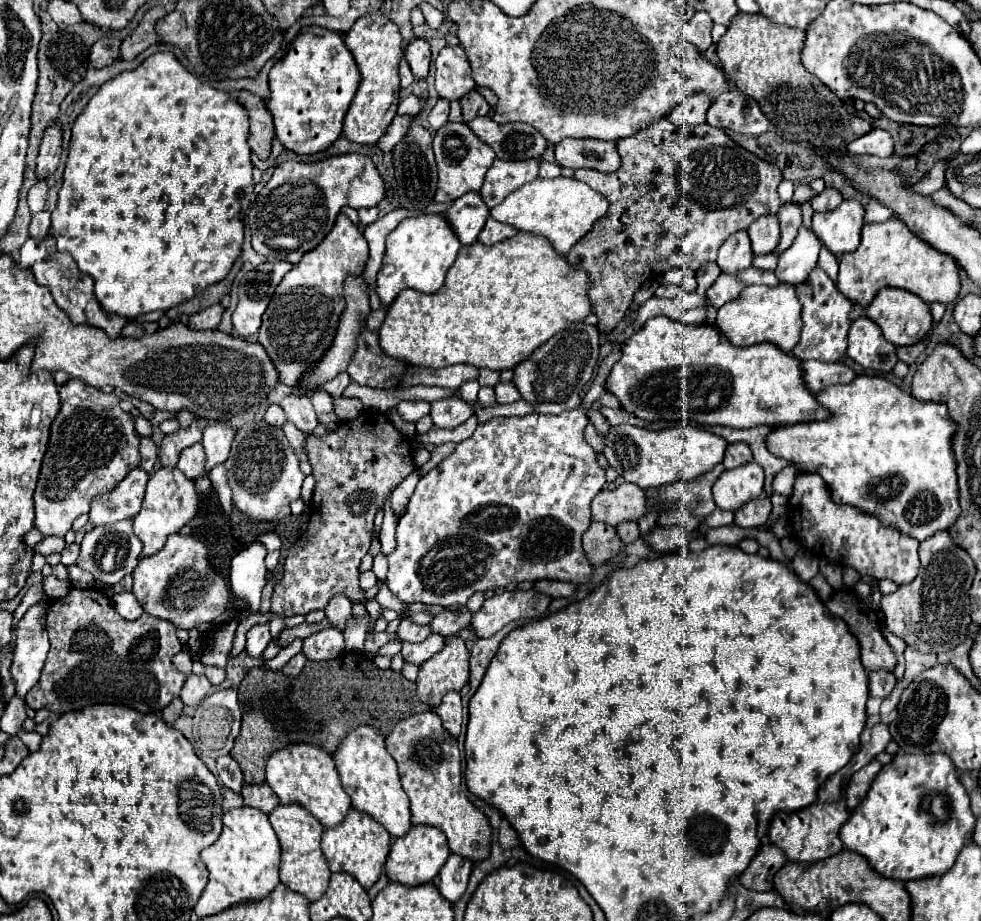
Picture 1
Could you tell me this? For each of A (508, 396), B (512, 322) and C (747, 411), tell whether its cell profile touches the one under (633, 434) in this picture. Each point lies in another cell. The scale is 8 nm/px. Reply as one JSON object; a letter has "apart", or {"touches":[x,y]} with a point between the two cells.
{"A":"apart","B":"apart","C":{"touches":[691,423]}}

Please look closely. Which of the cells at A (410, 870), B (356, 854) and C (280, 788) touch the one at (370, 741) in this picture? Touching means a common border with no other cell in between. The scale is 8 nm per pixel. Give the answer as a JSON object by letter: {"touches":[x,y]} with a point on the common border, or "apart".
{"A":{"touches":[404,834]},"B":{"touches":[374,819]},"C":{"touches":[340,781]}}

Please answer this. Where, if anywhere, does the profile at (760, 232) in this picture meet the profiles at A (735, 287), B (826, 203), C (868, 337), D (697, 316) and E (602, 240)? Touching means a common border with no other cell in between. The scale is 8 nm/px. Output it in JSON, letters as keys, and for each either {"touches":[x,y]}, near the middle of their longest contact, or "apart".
{"A":"apart","B":"apart","C":"apart","D":"apart","E":{"touches":[760,216]}}

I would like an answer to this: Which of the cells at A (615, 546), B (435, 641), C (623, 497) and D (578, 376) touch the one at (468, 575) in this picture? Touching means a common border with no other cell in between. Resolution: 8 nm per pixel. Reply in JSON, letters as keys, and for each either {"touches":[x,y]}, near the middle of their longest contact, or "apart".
{"A":{"touches":[582,547]},"B":"apart","C":{"touches":[591,503]},"D":{"touches":[560,412]}}

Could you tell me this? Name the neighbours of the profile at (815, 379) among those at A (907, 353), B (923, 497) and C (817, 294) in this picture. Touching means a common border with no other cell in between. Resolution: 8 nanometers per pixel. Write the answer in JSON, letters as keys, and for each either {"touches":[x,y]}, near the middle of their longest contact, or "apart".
{"A":"apart","B":{"touches":[835,384]},"C":{"touches":[819,360]}}

